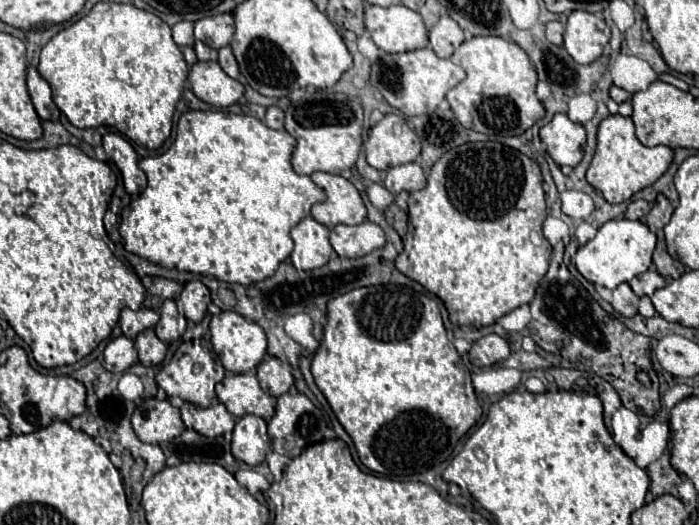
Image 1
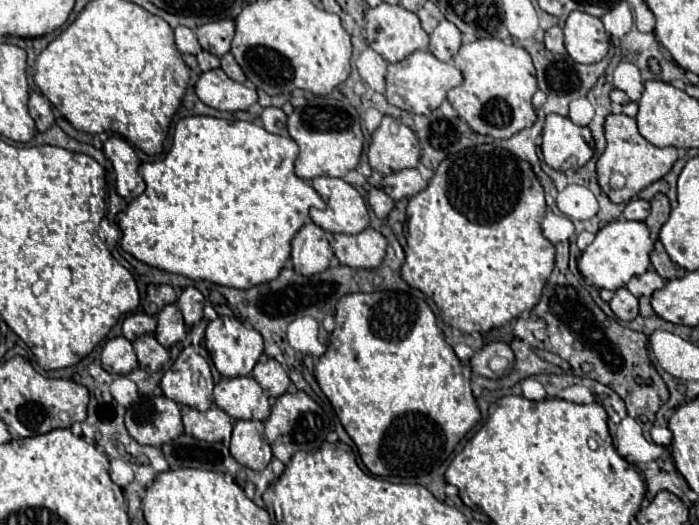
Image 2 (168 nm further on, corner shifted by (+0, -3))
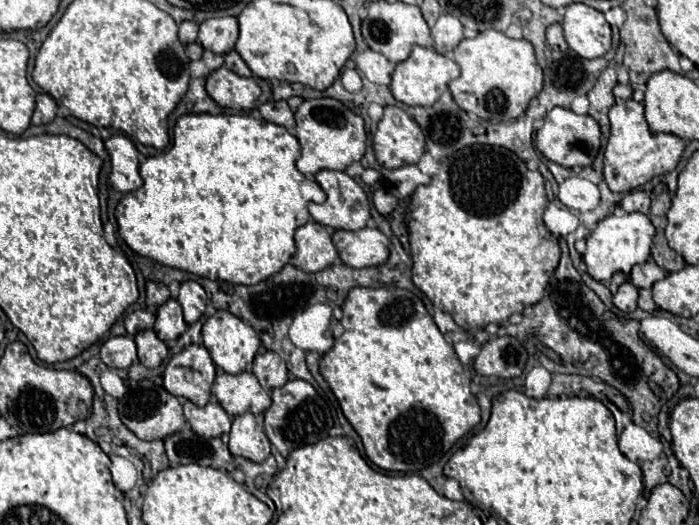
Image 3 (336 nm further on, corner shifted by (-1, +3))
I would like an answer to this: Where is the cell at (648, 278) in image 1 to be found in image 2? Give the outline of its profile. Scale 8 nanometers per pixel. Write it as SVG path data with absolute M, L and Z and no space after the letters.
M648 268L642 276L634 276L628 284L626 284L626 288L636 296L636 298L640 298L640 296L652 296L652 292L654 290L658 290L658 288L662 288L666 282L658 276L658 272L654 270L654 268Z

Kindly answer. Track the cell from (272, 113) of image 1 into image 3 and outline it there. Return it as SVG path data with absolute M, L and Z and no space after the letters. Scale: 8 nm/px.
M267 100L263 106L259 106L259 114L267 120L267 122L273 122L273 124L279 124L279 126L283 126L283 128L287 128L287 130L291 130L293 132L293 112L291 112L291 108L287 106L287 102L285 100L279 100L279 102L275 102L275 100Z

